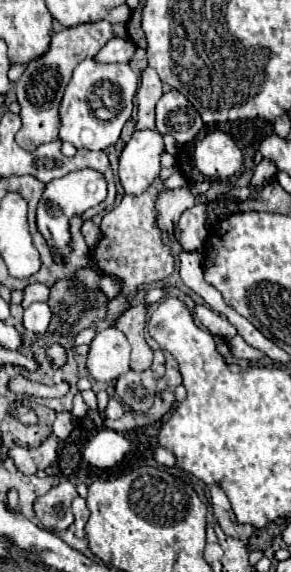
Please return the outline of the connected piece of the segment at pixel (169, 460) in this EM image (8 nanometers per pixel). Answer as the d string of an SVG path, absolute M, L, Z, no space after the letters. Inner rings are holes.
M157 447L155 459L157 459L157 463L161 463L161 465L165 465L165 467L173 467L175 461L177 461L177 459L173 457L173 453L169 453L169 449L165 449L165 447Z

